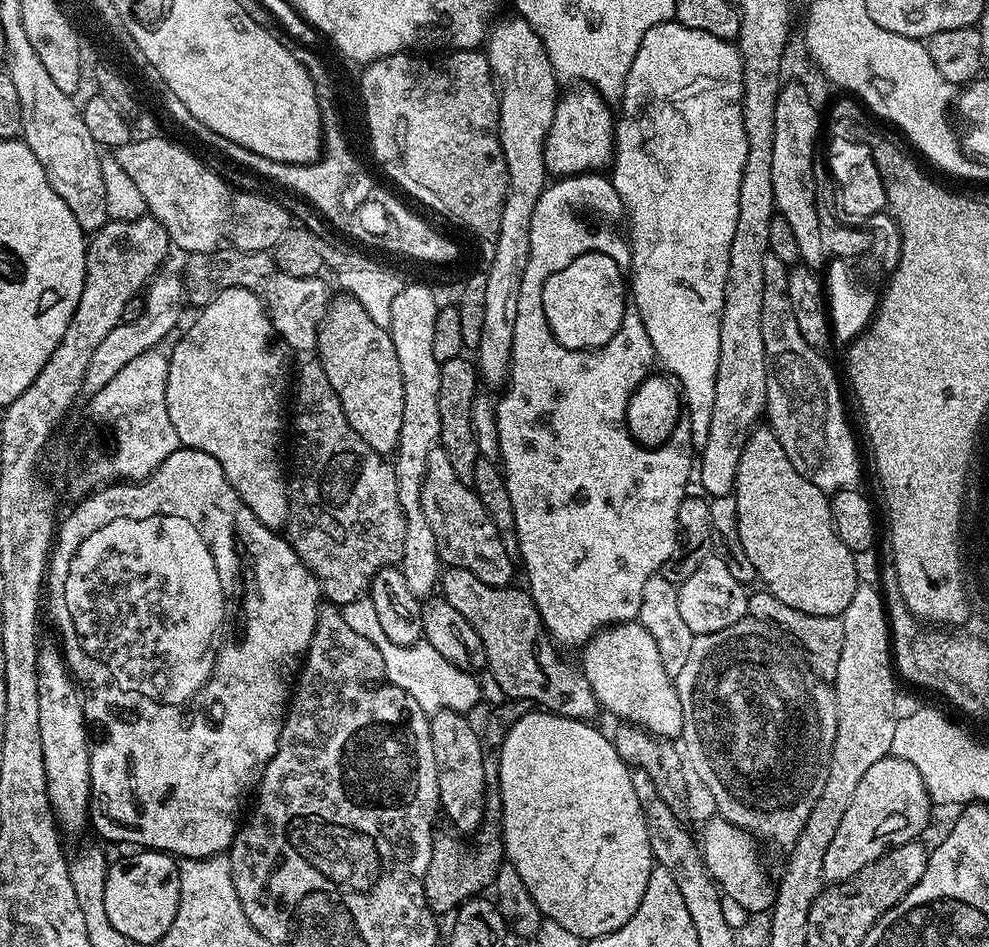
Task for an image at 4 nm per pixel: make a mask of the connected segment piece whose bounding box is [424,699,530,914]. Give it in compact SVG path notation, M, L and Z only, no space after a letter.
M509 700L491 709L486 730L482 735L484 745L484 821L479 830L474 833L476 844L467 848L460 839L451 831L437 831L432 838L432 853L430 854L430 866L426 866L426 878L424 879L424 897L428 903L428 909L437 914L455 913L456 909L465 900L473 899L483 888L491 889L495 882L499 868L506 863L504 855L504 811L502 810L502 798L500 797L500 758L497 752L503 744L506 734L530 711L530 705L526 700Z

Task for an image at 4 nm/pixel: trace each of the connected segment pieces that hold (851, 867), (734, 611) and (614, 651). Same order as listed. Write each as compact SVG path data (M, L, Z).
M891 754L883 756L866 770L862 782L854 789L854 798L850 798L850 806L846 806L846 814L842 814L842 822L838 822L838 831L826 850L823 879L828 882L849 880L889 848L913 843L927 826L932 811L934 805L928 798L922 774L918 774L908 760Z
M714 554L702 558L698 570L694 570L694 574L690 574L690 578L686 578L686 582L678 585L676 593L678 594L678 611L682 613L682 619L686 621L686 626L690 626L693 637L726 630L726 626L734 626L734 622L738 622L742 617L748 615L749 589L742 582L738 582L738 578L731 576L726 562L722 562L722 558L718 558Z
M614 624L597 632L582 649L582 671L601 709L613 712L620 722L636 724L657 738L679 737L684 730L682 704L673 677L666 674L654 638L639 624Z

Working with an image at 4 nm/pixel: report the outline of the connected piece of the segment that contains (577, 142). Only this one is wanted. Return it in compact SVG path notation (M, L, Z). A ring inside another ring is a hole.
M572 86L556 102L554 122L544 139L544 165L553 177L596 174L611 165L616 151L614 112L595 88Z

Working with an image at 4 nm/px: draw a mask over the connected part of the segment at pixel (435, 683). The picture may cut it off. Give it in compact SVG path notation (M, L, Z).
M361 598L345 604L340 608L340 613L342 618L346 618L346 626L352 627L355 632L362 634L362 638L368 638L378 648L390 683L406 690L406 694L410 694L410 698L414 698L414 702L418 702L424 712L435 714L447 710L466 713L482 700L477 677L446 662L446 658L442 658L442 654L438 654L434 646L421 642L410 648L399 648L397 644L390 642L378 622L378 614L374 614L374 602L371 598Z

